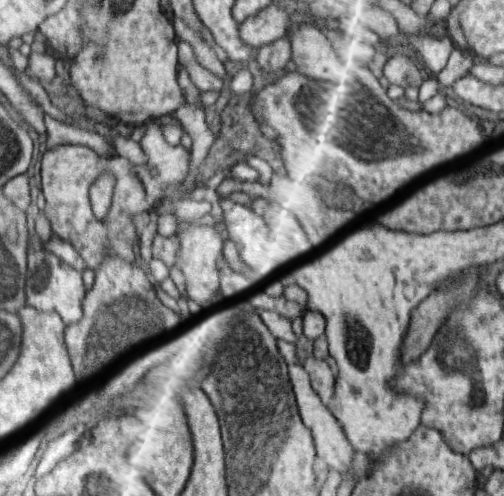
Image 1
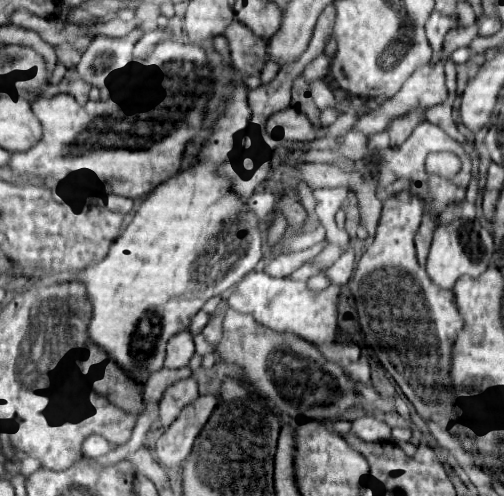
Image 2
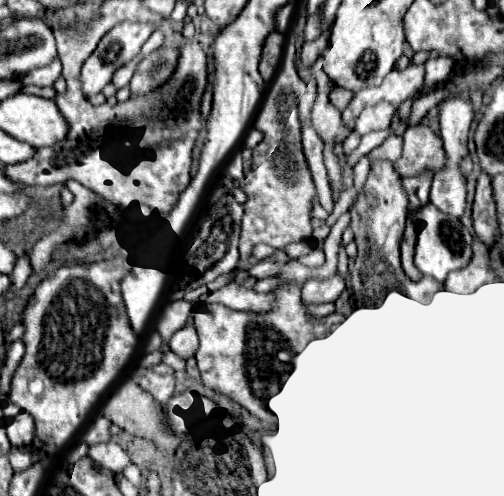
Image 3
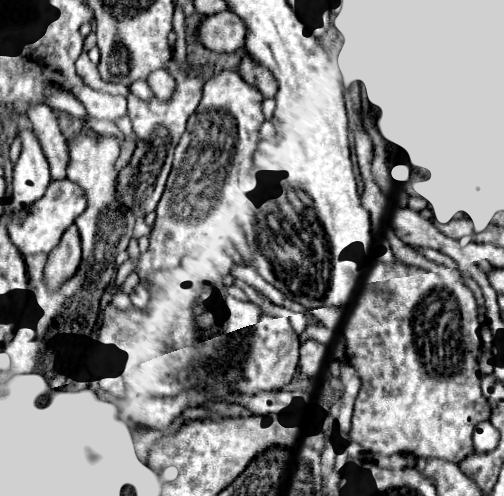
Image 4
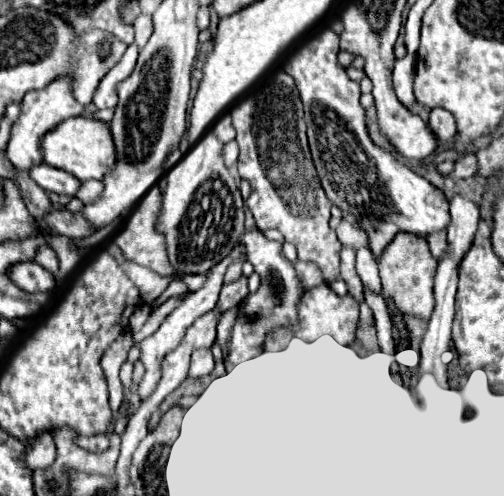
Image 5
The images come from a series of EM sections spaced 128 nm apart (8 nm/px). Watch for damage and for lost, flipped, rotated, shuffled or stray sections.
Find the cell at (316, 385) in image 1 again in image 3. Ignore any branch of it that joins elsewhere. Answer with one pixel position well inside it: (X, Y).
(159, 387)

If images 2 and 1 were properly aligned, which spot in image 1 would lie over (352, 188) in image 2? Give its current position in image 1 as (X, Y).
(156, 208)

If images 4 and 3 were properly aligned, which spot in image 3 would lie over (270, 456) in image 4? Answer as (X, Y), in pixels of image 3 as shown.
(227, 466)

